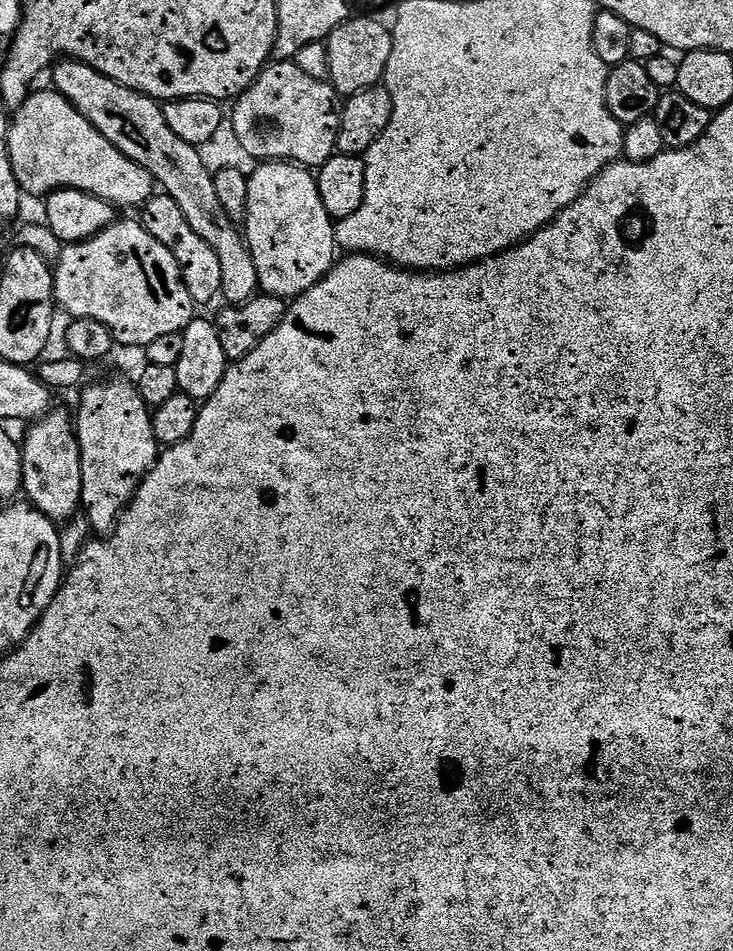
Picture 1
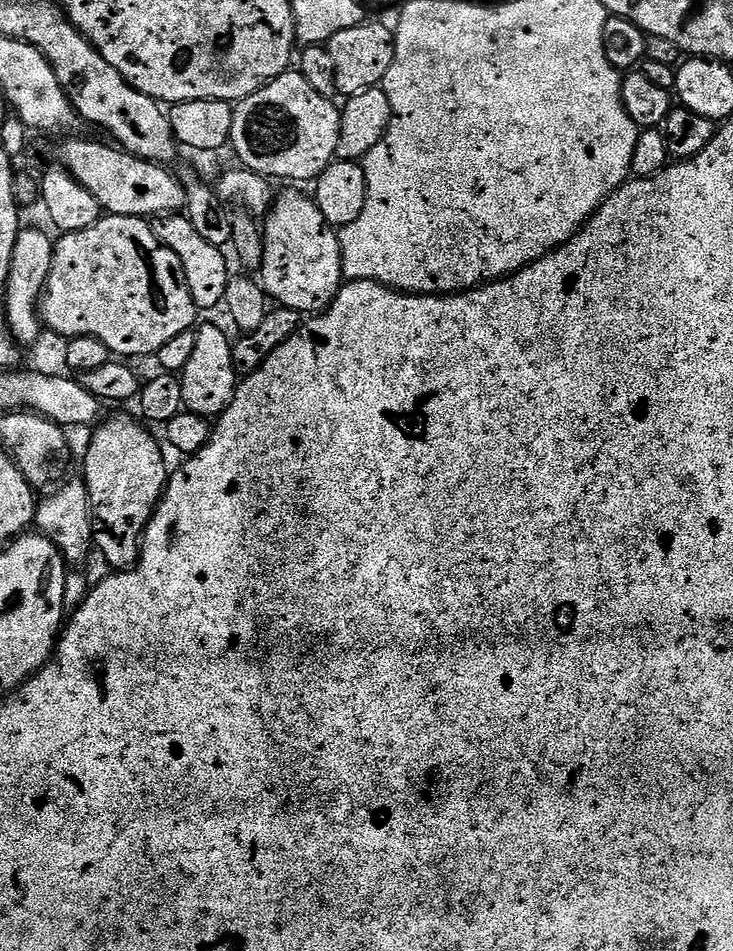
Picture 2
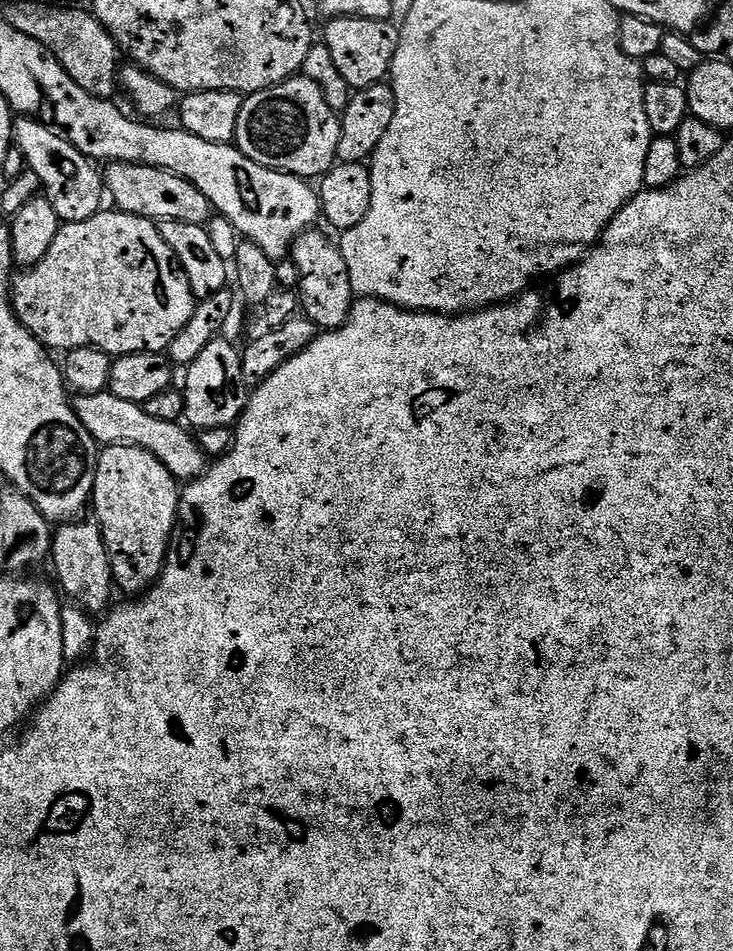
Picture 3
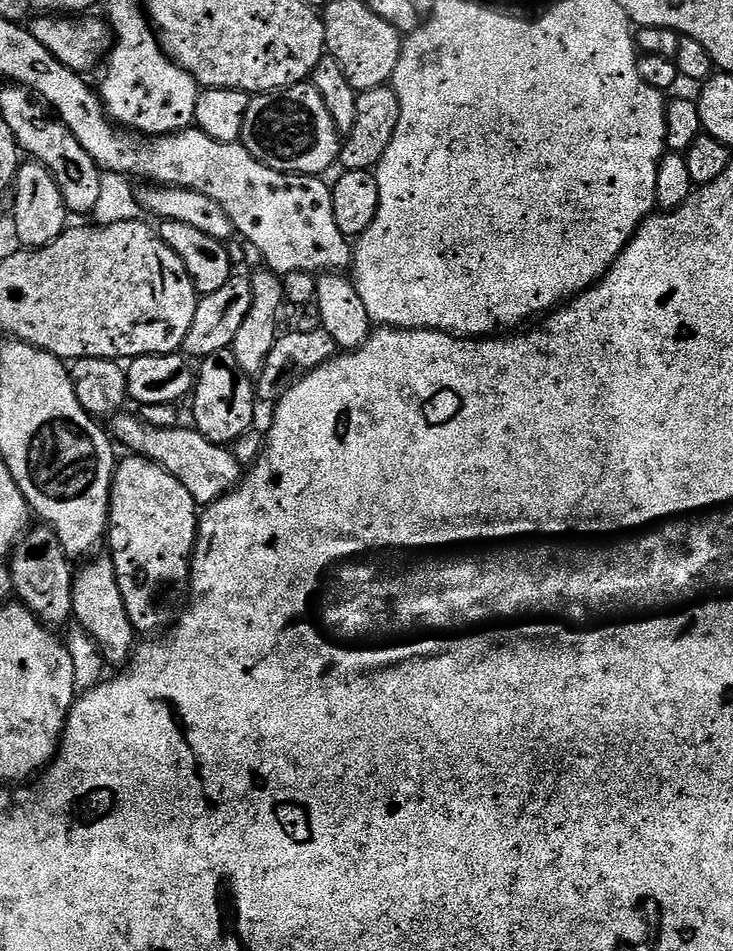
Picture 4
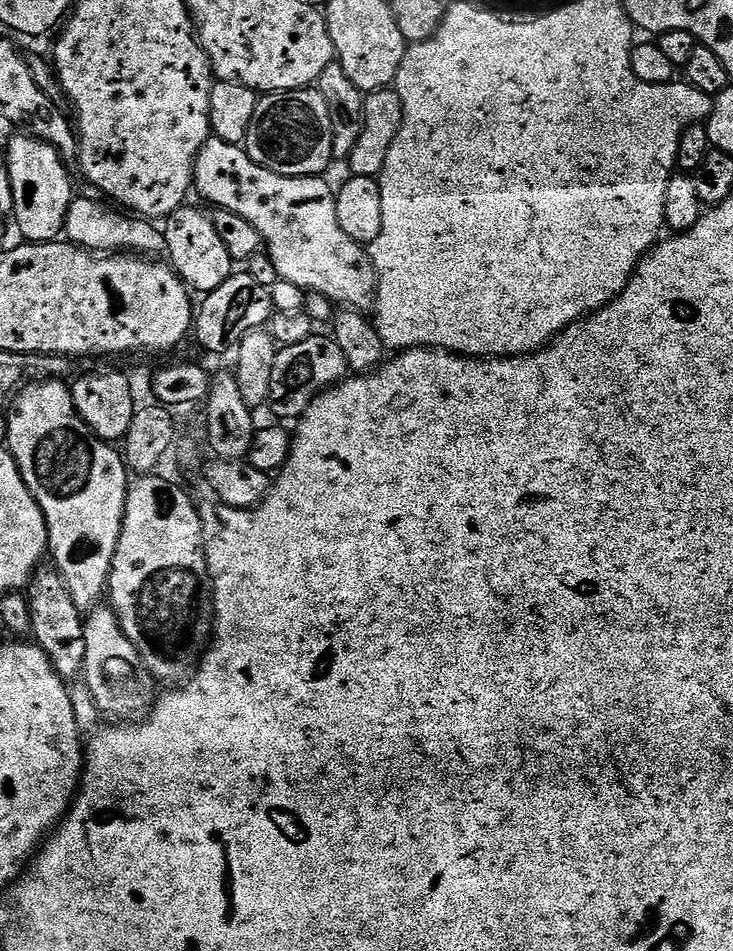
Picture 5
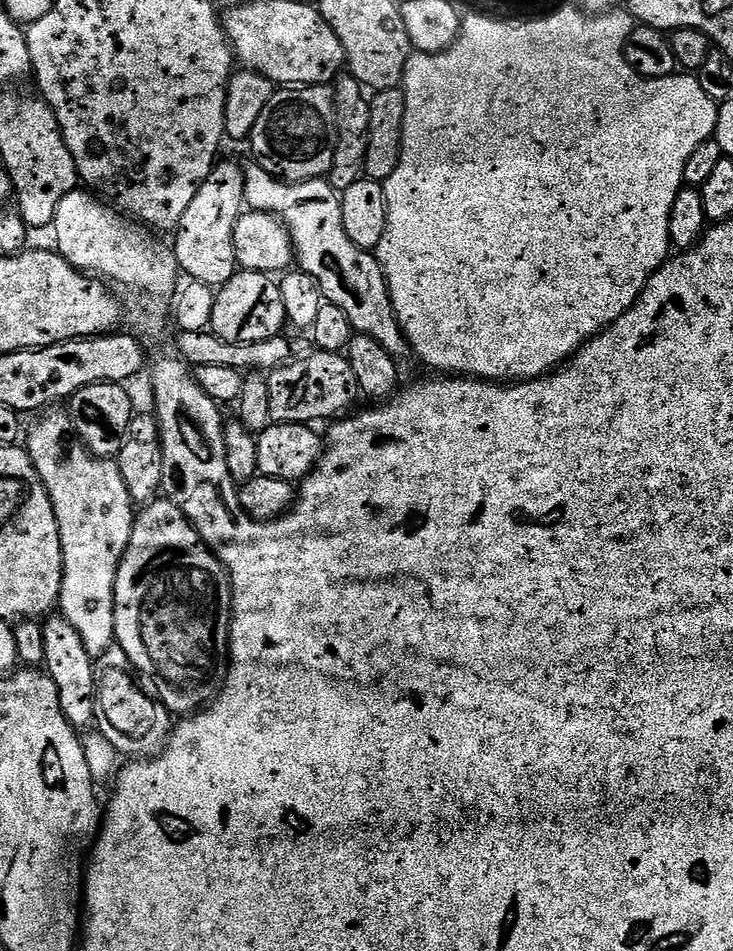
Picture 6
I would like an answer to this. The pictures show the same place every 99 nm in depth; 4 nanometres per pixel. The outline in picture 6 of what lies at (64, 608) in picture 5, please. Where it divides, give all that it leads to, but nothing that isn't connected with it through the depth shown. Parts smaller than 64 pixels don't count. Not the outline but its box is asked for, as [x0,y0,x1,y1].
[42,615,96,729]

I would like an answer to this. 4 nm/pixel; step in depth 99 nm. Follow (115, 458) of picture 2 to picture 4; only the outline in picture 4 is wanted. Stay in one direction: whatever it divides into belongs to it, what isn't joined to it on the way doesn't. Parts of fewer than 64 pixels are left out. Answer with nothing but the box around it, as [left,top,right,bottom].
[106,454,198,634]

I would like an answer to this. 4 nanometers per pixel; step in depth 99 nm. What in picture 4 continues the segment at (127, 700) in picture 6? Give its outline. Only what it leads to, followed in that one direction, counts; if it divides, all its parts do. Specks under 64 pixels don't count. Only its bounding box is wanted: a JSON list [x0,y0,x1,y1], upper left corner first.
[72,559,138,666]

